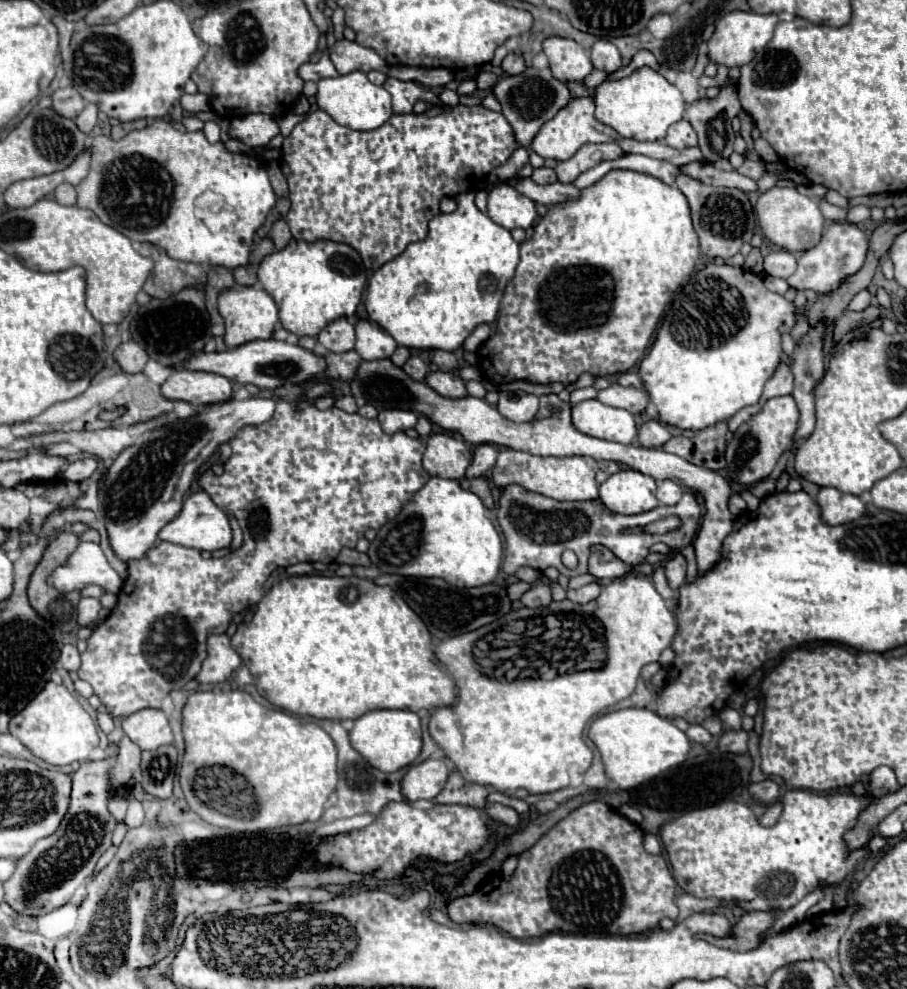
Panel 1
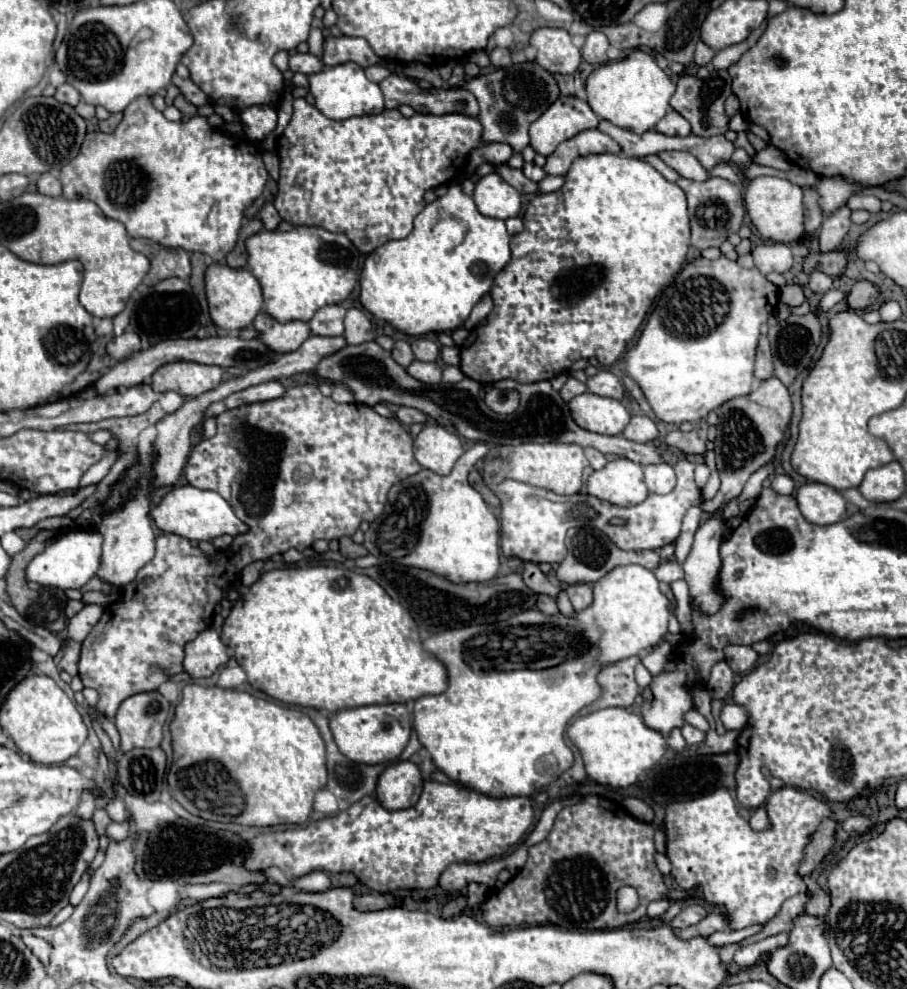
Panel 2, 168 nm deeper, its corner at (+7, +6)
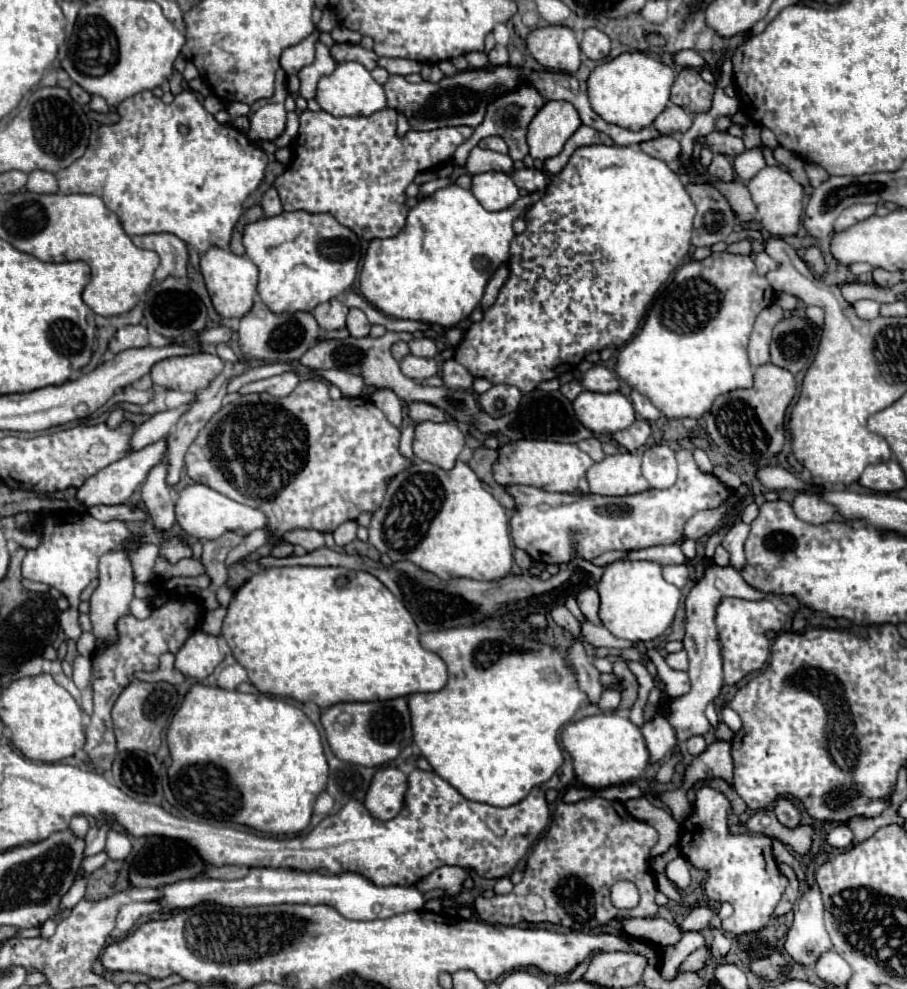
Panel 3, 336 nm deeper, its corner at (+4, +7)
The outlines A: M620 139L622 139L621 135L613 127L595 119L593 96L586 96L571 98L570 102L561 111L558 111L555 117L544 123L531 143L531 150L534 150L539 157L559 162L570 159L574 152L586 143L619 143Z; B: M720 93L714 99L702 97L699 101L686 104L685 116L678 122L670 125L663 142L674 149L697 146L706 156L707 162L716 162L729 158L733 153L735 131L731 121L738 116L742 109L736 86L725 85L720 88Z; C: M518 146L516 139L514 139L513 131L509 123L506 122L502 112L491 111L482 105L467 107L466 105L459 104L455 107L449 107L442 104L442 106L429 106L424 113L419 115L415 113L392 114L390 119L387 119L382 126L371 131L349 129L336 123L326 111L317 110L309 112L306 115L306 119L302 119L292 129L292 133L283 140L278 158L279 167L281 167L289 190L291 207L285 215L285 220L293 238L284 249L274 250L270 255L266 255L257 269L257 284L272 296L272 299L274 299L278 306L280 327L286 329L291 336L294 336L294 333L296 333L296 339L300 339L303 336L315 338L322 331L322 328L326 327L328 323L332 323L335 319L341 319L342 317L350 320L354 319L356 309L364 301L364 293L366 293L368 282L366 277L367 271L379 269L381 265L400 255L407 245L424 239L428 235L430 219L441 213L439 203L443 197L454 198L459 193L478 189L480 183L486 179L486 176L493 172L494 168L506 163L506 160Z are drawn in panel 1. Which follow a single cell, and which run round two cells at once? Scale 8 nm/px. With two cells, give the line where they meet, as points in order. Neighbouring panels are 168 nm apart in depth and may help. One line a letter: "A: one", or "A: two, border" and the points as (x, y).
A: one
B: two, border (682, 118), (691, 125), (695, 132), (697, 145)
C: two, border (293, 238), (307, 241), (325, 238), (337, 242), (345, 242), (358, 253), (367, 270)

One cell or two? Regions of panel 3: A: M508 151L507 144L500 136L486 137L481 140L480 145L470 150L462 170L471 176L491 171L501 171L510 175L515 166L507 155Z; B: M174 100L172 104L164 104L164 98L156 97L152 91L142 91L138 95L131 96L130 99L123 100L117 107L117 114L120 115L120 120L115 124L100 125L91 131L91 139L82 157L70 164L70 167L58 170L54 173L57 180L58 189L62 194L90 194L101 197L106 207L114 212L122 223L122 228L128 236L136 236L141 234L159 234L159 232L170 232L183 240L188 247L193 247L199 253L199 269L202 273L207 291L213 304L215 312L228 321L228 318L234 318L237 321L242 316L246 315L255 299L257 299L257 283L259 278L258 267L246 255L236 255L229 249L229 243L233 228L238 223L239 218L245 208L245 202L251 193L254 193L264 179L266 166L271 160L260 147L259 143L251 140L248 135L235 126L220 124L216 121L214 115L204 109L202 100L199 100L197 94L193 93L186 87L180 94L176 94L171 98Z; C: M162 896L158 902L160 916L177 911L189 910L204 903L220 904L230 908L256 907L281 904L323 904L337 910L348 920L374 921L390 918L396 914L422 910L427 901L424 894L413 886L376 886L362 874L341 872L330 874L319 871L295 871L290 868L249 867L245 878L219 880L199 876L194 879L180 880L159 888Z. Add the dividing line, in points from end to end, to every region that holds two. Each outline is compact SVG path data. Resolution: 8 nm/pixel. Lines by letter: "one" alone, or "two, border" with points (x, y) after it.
A: two, border (479, 145), (493, 151), (506, 154)
B: two, border (228, 249), (218, 245), (211, 245), (199, 255)
C: one

